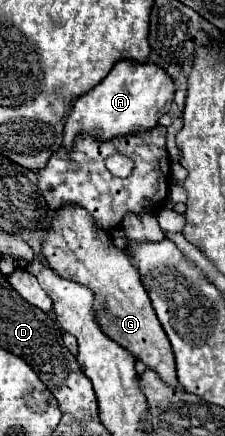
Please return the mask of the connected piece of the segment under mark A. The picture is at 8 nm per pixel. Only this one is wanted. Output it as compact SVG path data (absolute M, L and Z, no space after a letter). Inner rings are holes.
M120 60L96 88L76 100L64 126L62 148L70 150L74 146L74 138L82 134L90 134L96 140L106 142L110 138L146 132L158 124L172 100L174 84L160 66L150 62L138 64L132 60Z

